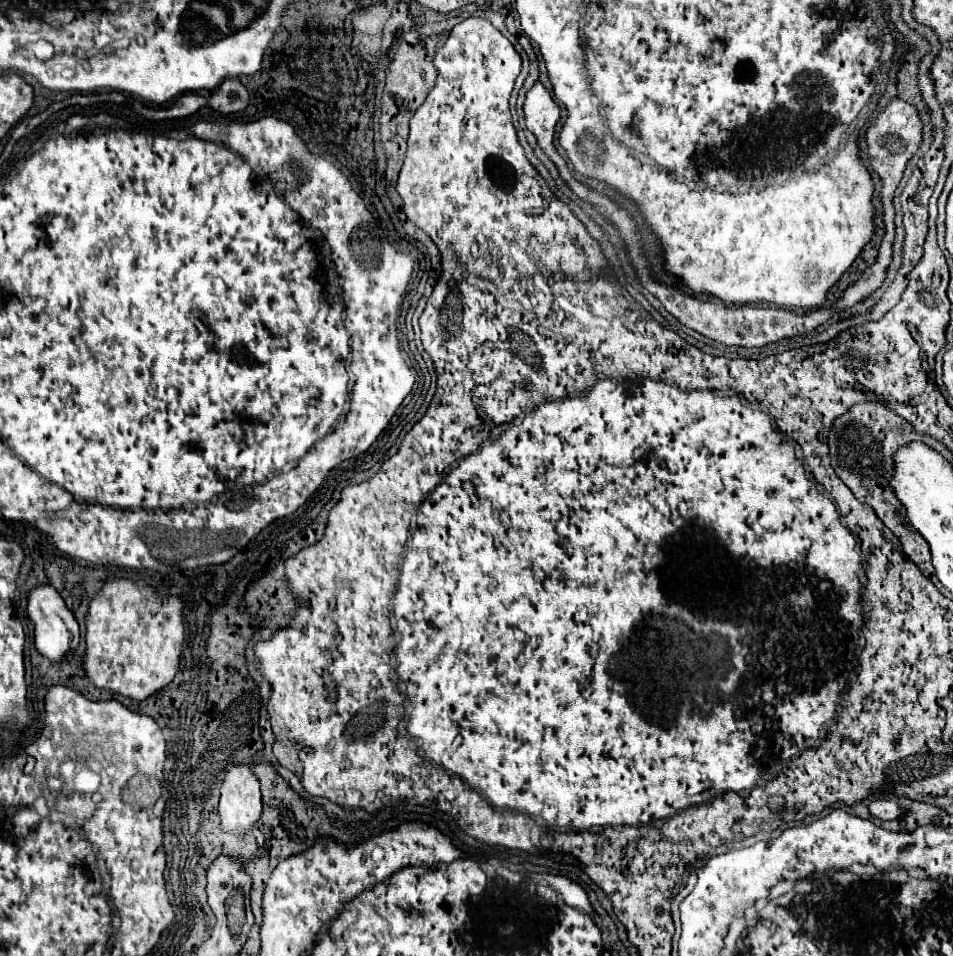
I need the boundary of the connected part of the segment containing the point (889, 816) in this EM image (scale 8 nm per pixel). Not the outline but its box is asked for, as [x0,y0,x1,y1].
[869,799,905,821]

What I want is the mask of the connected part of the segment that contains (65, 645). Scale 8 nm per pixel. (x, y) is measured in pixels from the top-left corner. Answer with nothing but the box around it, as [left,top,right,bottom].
[27,585,79,663]

